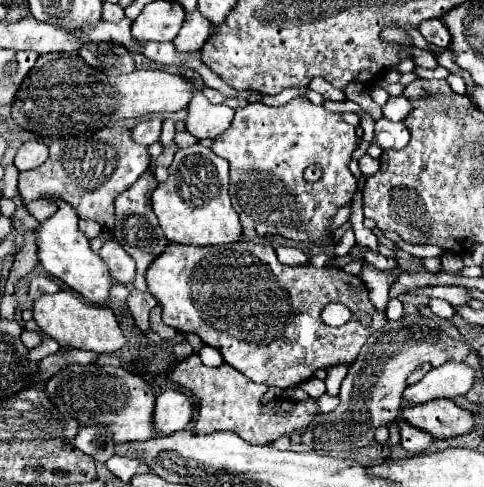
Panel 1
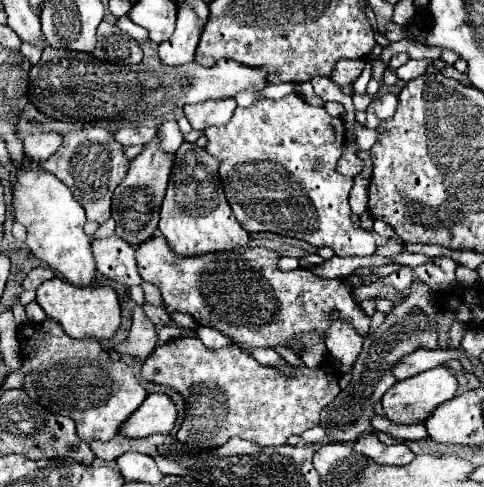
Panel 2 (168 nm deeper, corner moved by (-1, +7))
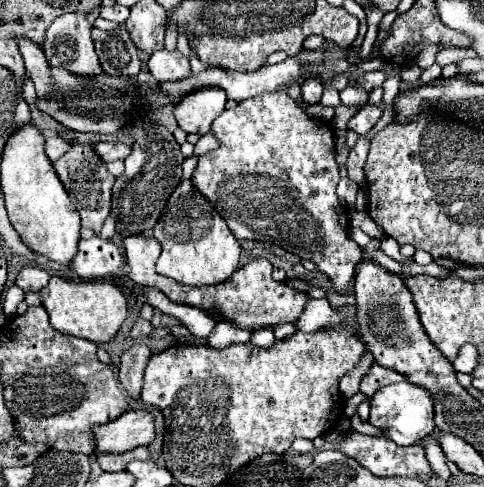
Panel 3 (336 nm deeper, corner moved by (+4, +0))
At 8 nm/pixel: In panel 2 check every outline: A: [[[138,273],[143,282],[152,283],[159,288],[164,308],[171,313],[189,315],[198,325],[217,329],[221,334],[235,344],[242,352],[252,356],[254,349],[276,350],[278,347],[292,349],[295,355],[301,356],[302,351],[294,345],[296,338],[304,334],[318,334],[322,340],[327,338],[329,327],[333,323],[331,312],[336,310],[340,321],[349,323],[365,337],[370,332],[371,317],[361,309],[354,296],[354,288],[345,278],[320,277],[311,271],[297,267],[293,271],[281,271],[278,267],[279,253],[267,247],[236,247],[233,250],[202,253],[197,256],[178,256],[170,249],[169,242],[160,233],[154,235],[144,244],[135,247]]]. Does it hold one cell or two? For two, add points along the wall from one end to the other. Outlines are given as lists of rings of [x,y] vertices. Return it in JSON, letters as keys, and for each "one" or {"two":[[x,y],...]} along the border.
{"A":"one"}

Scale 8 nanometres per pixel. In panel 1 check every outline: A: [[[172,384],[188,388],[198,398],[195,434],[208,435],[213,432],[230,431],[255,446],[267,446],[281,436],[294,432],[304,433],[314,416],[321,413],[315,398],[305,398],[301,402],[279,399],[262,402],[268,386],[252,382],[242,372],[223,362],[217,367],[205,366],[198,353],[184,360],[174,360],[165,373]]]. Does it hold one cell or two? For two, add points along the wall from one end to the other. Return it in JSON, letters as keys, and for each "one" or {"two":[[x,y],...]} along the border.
{"A":"one"}

